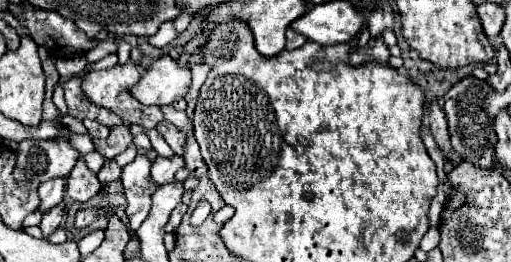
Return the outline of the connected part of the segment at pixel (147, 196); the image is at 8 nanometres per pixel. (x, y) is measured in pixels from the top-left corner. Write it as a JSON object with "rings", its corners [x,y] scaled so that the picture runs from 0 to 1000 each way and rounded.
{"rings":[[[266,595],[239,656],[243,740],[250,756],[247,817],[254,832],[254,878],[270,878],[278,847],[290,832],[297,794],[297,740],[305,733],[309,702],[294,672],[297,611],[290,595]]]}

